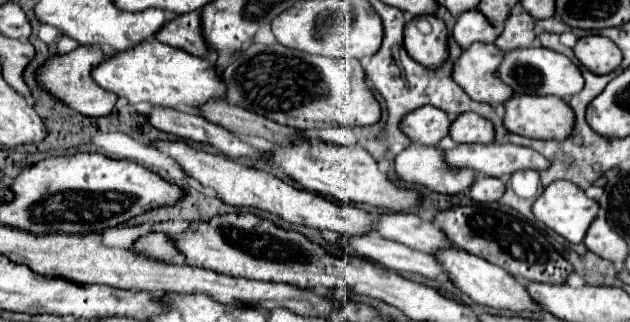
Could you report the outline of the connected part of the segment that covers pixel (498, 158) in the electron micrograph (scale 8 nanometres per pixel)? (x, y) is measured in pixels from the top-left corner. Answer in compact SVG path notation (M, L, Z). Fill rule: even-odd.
M459 144L445 152L451 166L473 168L479 176L511 176L517 170L547 170L549 160L531 148L515 144Z

